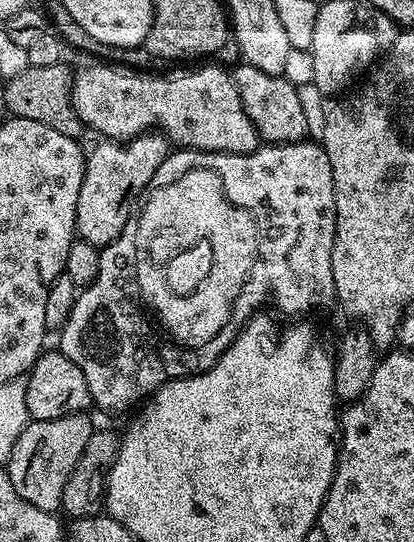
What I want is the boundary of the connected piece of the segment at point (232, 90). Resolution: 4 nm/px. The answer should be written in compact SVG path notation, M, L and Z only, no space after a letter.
M108 62L93 63L95 64L90 68L83 69L81 73L78 71L73 77L73 105L82 125L86 129L94 128L106 141L124 142L133 140L136 136L144 136L150 130L160 130L167 137L170 145L178 149L192 150L197 154L234 152L237 156L245 156L248 152L257 151L262 143L257 127L251 118L247 118L247 110L243 110L243 102L239 98L239 90L235 86L232 75L216 63L185 66L182 67L185 68L182 72L173 72L170 76L158 74L153 70L141 71L114 66Z

